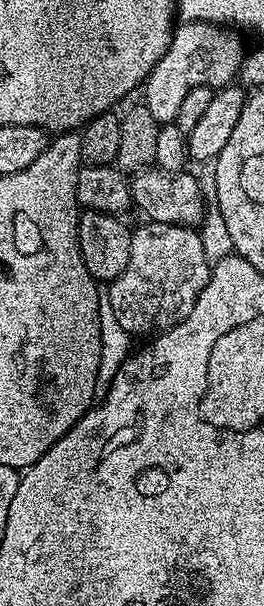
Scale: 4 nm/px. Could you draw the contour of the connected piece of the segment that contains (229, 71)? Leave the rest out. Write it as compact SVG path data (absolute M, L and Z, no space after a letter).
M183 21L171 34L171 42L165 55L161 55L161 59L141 86L141 101L147 106L149 115L153 115L153 119L157 119L160 125L170 125L174 122L185 95L192 91L193 87L208 85L213 90L219 90L232 84L238 78L239 68L245 56L243 41L235 33L238 32L234 28L214 25L208 21Z

